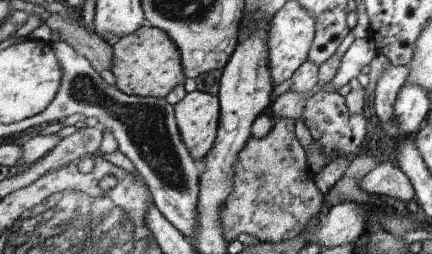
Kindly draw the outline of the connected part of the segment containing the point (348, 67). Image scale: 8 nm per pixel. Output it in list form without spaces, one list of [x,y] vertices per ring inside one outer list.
[[[370,38],[355,39],[344,53],[340,70],[336,72],[336,76],[332,79],[335,90],[338,91],[345,84],[349,84],[350,80],[356,78],[362,68],[370,64],[378,54],[374,40],[370,40]]]

